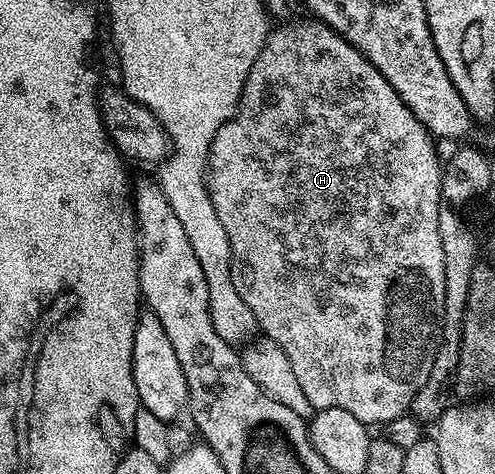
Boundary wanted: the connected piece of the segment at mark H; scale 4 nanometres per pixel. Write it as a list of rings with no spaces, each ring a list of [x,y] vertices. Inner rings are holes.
[[[314,18],[306,19],[283,24],[280,28],[272,27],[268,31],[263,49],[257,54],[245,78],[239,105],[215,131],[207,155],[207,189],[213,210],[217,210],[217,218],[221,218],[225,234],[229,234],[233,286],[237,286],[237,294],[241,294],[245,306],[253,310],[258,331],[273,338],[273,342],[285,350],[285,358],[289,358],[289,366],[293,366],[293,374],[297,374],[297,382],[301,382],[305,398],[309,398],[316,410],[349,410],[362,424],[386,426],[390,420],[410,409],[414,395],[421,390],[430,374],[442,338],[445,255],[438,229],[443,178],[441,162],[439,164],[439,156],[435,153],[436,141],[431,133],[415,113],[408,110],[390,82],[328,24]]]

